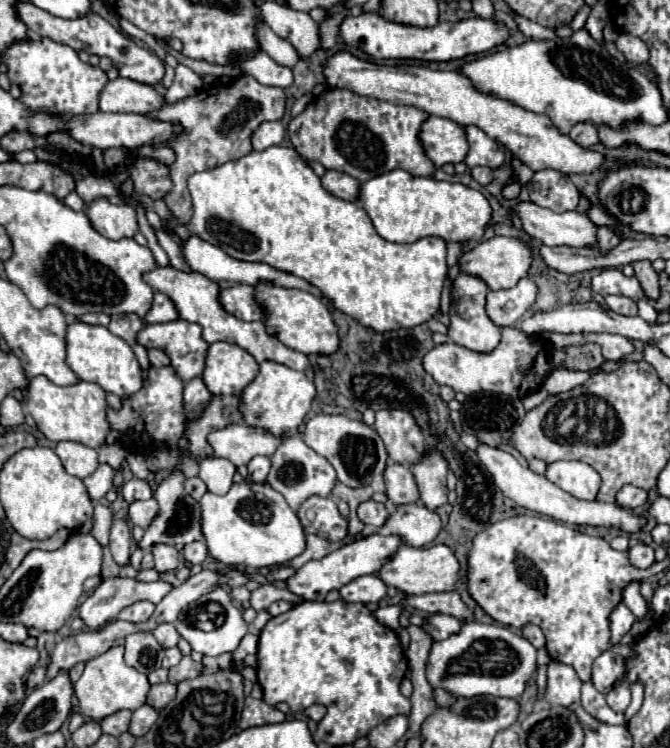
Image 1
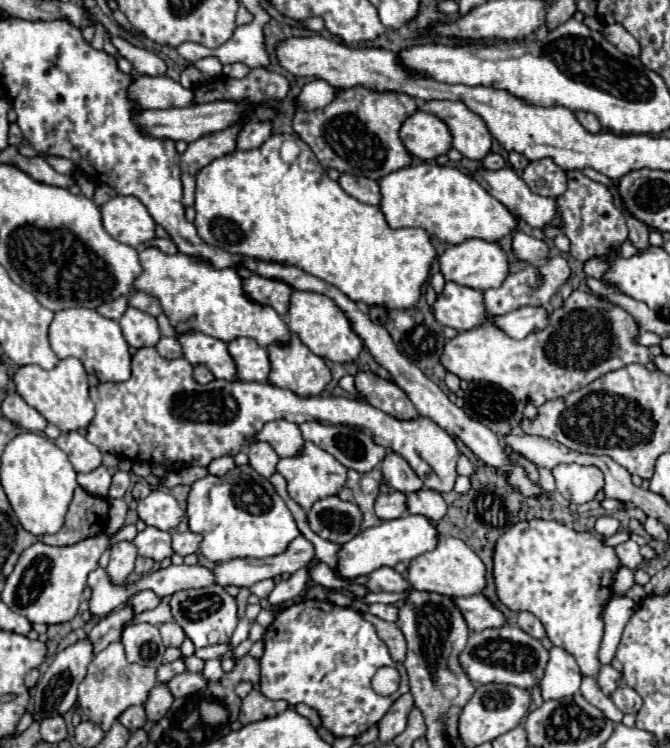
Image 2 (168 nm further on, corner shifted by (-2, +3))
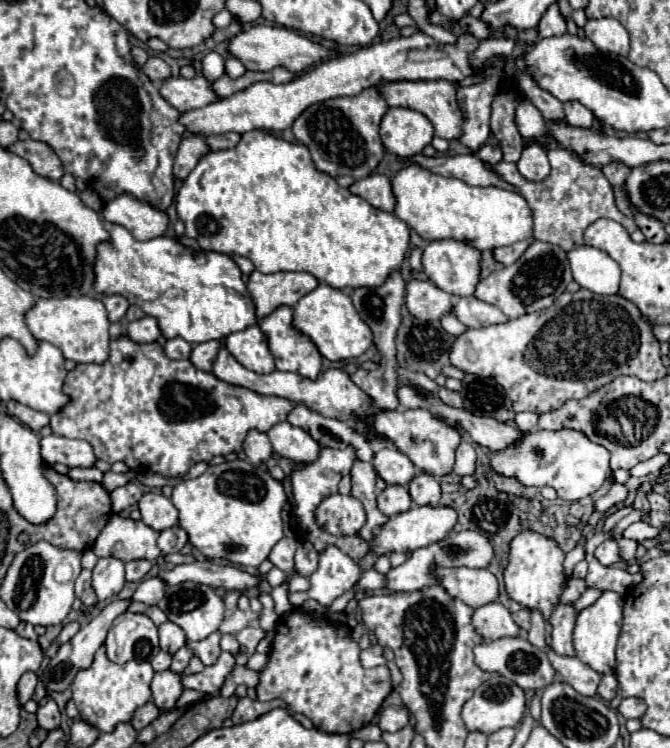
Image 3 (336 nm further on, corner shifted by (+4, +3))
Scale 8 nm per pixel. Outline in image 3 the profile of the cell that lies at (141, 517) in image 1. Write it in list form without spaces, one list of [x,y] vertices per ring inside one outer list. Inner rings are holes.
[[[154,492],[144,494],[138,502],[138,508],[142,512],[142,522],[154,528],[156,532],[162,532],[178,524],[176,506],[170,502],[170,498],[162,494],[154,494]]]

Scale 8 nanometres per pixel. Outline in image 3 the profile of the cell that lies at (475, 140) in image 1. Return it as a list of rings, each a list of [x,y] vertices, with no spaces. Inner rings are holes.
[[[396,80],[396,82],[384,82],[376,84],[378,92],[382,92],[382,98],[388,106],[404,106],[422,112],[434,126],[434,134],[446,140],[460,138],[462,134],[462,112],[456,104],[456,88],[452,82],[446,80]]]

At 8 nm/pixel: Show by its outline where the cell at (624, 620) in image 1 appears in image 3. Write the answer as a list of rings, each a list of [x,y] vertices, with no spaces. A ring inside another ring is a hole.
[[[604,590],[602,596],[592,606],[580,610],[576,626],[574,626],[574,650],[576,650],[576,656],[584,664],[588,664],[590,668],[594,668],[600,674],[614,672],[614,666],[616,666],[614,648],[616,648],[620,626],[622,626],[622,606],[624,606],[624,600],[622,600],[620,594]]]

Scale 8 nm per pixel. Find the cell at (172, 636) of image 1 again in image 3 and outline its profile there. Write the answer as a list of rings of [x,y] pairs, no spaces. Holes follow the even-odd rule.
[[[164,622],[160,626],[160,648],[164,652],[174,654],[184,644],[186,644],[186,636],[184,636],[184,630],[180,626],[176,626],[174,622]]]

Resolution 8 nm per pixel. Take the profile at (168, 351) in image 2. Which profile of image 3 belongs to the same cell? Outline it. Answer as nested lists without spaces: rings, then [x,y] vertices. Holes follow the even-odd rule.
[[[172,338],[164,342],[164,350],[166,350],[166,356],[170,356],[172,360],[180,360],[180,358],[190,358],[192,346],[182,338]]]

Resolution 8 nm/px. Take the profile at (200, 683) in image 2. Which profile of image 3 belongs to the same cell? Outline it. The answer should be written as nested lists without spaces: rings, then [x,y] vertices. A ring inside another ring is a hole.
[[[222,652],[220,658],[216,660],[216,664],[212,666],[206,666],[202,672],[198,674],[190,674],[190,676],[184,676],[182,682],[184,682],[184,688],[194,688],[198,692],[206,692],[206,694],[218,694],[222,684],[226,682],[226,678],[230,676],[232,668],[236,666],[236,660],[234,660],[234,654],[230,652]]]

